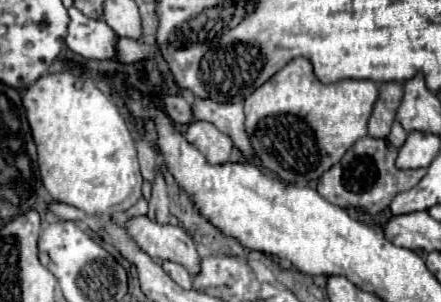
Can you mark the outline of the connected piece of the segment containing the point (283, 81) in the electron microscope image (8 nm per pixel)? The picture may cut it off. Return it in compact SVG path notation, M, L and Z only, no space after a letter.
M306 58L290 60L244 100L246 130L262 164L290 184L314 184L346 150L366 136L366 124L378 98L372 80L322 84Z

